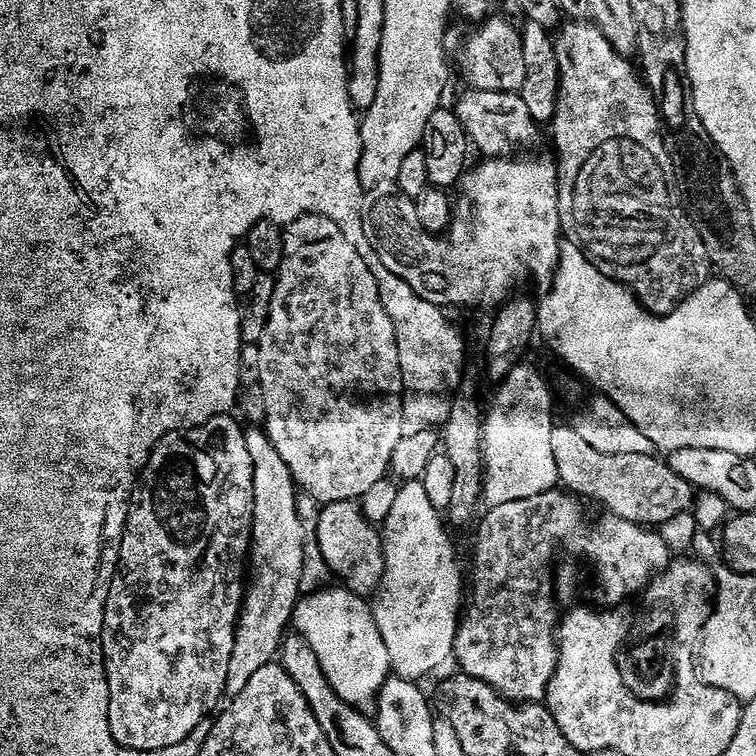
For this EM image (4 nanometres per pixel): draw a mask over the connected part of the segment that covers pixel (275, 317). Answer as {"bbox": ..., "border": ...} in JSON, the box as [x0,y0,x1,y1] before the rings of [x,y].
{"bbox":[255,216,403,505],"border":[[[303,216],[283,229],[284,255],[274,272],[276,285],[270,291],[268,321],[262,330],[260,343],[255,345],[256,376],[260,379],[260,396],[264,399],[264,421],[262,427],[268,433],[274,450],[286,462],[292,479],[301,493],[313,496],[317,505],[337,504],[343,500],[356,502],[379,480],[389,473],[394,446],[403,438],[403,410],[399,356],[396,350],[396,328],[391,324],[380,301],[380,286],[377,277],[360,276],[360,256],[357,249],[344,239],[342,230],[325,216]]]}

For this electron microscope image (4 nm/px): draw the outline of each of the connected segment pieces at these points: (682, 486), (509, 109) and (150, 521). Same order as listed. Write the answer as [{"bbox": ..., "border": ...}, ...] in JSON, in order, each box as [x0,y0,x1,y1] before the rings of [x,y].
[{"bbox":[550,426,696,528],"border":[[[570,426],[564,430],[552,430],[550,450],[563,489],[585,501],[594,500],[602,504],[615,519],[640,527],[658,528],[682,512],[691,511],[695,504],[696,492],[692,485],[678,479],[672,468],[659,457],[599,454]]]},{"bbox":[454,92,538,158],"border":[[[477,92],[468,93],[454,104],[454,113],[464,132],[468,136],[471,147],[481,152],[484,158],[504,158],[511,148],[524,148],[536,136],[538,125],[530,118],[530,110],[521,95],[514,92]]]},{"bbox":[98,414,254,754],"border":[[[232,414],[219,416],[197,428],[189,428],[186,432],[171,432],[170,435],[162,437],[152,451],[148,465],[140,474],[138,487],[133,491],[128,506],[128,521],[124,527],[124,536],[118,545],[120,560],[116,563],[116,573],[106,598],[104,633],[100,636],[98,648],[104,657],[104,677],[108,683],[110,734],[118,747],[129,748],[133,754],[155,754],[158,750],[178,746],[183,740],[188,739],[190,733],[201,727],[199,724],[208,715],[211,717],[221,707],[220,699],[225,699],[226,696],[226,674],[230,674],[230,654],[234,654],[236,622],[240,618],[246,591],[245,561],[249,559],[252,543],[254,502],[254,466],[250,462],[250,452],[246,450],[245,429],[240,428],[234,417]]]}]

